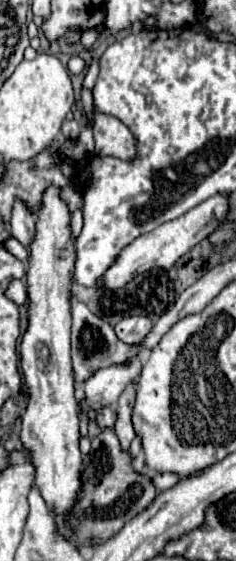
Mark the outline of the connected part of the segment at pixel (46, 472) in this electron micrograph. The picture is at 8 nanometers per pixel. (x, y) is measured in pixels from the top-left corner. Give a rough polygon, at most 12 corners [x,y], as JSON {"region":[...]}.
{"region":[[57,186],[29,244],[21,442],[57,514],[79,492],[75,240]]}

